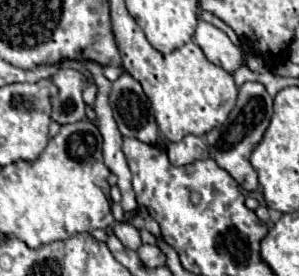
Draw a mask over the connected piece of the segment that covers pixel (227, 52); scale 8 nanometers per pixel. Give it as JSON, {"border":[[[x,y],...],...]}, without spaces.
{"border":[[[198,20],[194,40],[210,62],[226,68],[228,72],[234,72],[238,66],[242,66],[242,52],[232,44],[228,34],[214,24]]]}

